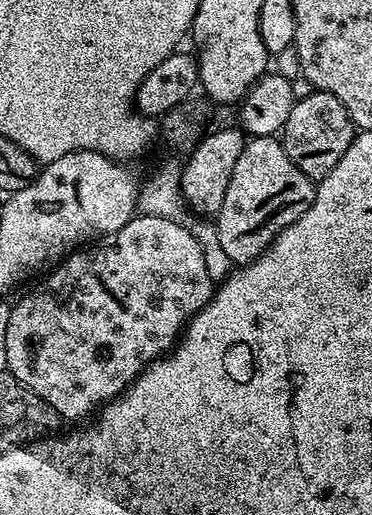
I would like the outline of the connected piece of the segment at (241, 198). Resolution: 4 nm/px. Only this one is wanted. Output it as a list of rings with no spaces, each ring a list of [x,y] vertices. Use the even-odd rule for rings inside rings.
[[[271,135],[249,138],[242,149],[242,157],[230,173],[226,197],[214,217],[218,241],[233,265],[253,263],[268,244],[273,243],[316,200],[316,183],[286,153],[283,142]]]

